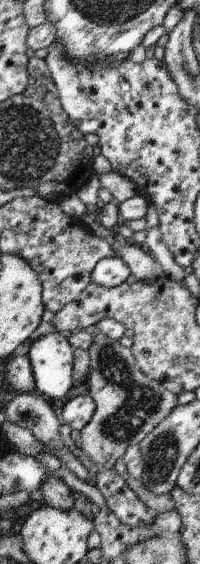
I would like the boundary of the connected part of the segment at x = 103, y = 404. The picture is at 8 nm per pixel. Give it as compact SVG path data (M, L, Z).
M96 325L86 328L93 336L89 348L89 392L96 409L91 420L80 430L78 447L94 464L94 470L113 470L115 460L134 444L139 444L159 422L177 406L177 395L160 382L141 372L129 347L111 340Z

